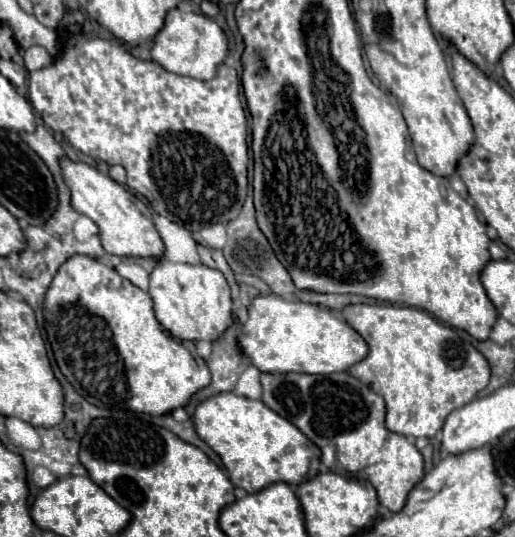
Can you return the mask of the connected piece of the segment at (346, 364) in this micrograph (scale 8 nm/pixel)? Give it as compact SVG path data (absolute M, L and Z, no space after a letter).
M258 296L248 306L248 320L240 326L238 348L250 358L252 366L268 374L304 372L332 374L348 370L368 354L368 344L342 318L318 308L316 304L292 302L282 296Z

